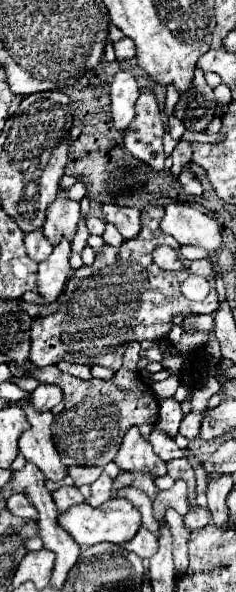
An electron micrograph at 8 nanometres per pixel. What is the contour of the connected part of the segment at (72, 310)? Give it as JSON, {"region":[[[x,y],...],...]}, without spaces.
{"region":[[[154,205],[144,207],[142,215],[140,215],[142,227],[134,239],[122,241],[122,245],[118,245],[118,247],[104,245],[102,251],[96,253],[96,259],[92,265],[82,265],[80,269],[74,269],[74,277],[68,279],[64,293],[58,295],[58,299],[56,299],[60,303],[60,309],[56,309],[54,313],[48,313],[48,315],[36,315],[32,319],[30,361],[36,367],[54,365],[58,361],[70,361],[70,363],[84,363],[84,365],[102,365],[112,371],[118,371],[120,363],[122,363],[122,355],[130,341],[154,341],[154,343],[164,341],[168,337],[170,329],[174,327],[174,317],[178,313],[188,313],[188,311],[190,313],[212,313],[212,311],[216,311],[218,295],[214,289],[214,281],[212,281],[210,295],[204,301],[194,303],[194,301],[186,299],[180,291],[180,283],[188,277],[188,273],[186,271],[164,271],[152,261],[152,251],[158,245],[170,245],[172,249],[180,247],[172,237],[162,233],[162,229],[160,229],[162,217],[164,217],[162,207],[154,207]]]}

